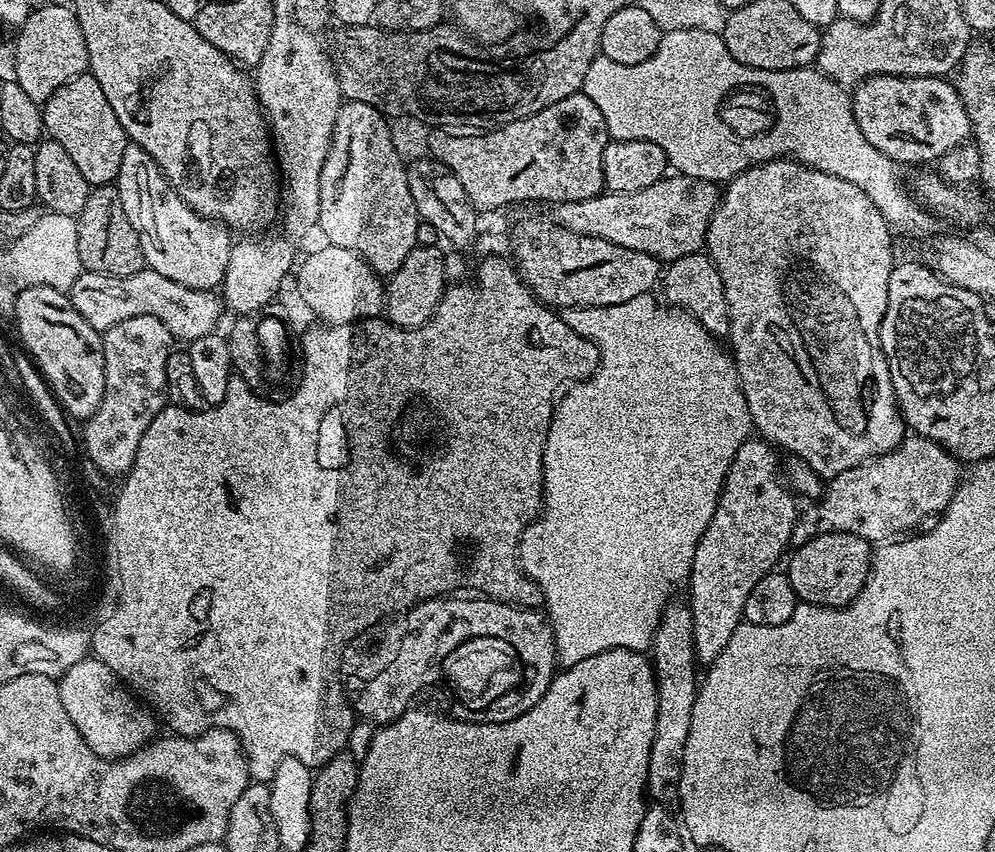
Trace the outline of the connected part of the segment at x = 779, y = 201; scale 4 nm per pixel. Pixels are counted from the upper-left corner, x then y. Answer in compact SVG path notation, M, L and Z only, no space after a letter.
M791 158L755 164L732 177L723 189L720 207L710 218L706 251L714 266L718 266L718 274L722 274L728 303L728 336L732 340L730 355L736 361L736 373L740 375L747 415L763 439L777 449L793 452L802 463L808 464L804 465L807 471L817 472L821 478L837 476L842 474L842 470L850 470L875 456L892 452L906 438L904 417L900 414L894 386L890 382L890 366L880 345L880 327L886 314L886 294L894 267L892 236L893 229L886 218L882 218L878 206L874 206L874 202L870 202L867 194L858 190L854 182L846 182L834 174L822 174L822 170L814 170Z

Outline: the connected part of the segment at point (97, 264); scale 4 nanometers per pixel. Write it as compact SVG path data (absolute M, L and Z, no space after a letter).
M115 183L95 185L88 193L86 206L82 206L75 221L78 230L78 258L83 271L107 276L129 276L145 268L142 242L130 218L126 218L126 210L122 210L122 198Z

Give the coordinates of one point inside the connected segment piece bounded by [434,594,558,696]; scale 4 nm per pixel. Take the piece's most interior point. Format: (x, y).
(528, 630)

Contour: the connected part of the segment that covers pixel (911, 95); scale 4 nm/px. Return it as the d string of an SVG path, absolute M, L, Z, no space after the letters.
M871 76L855 85L850 95L863 136L897 166L931 165L972 136L972 123L955 83L943 76Z

